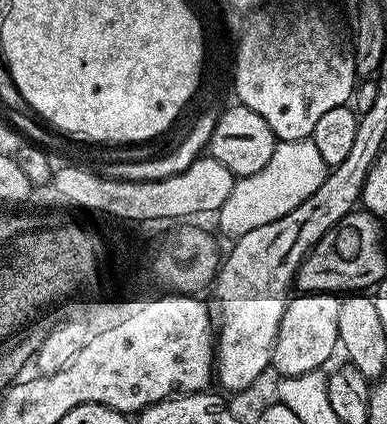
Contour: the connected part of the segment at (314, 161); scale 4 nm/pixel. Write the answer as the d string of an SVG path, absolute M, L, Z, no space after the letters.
M312 139L305 141L278 141L272 151L272 159L256 171L256 175L239 177L232 187L232 195L224 199L218 208L216 220L230 239L242 237L264 223L272 223L282 214L292 211L298 202L308 199L312 192L312 183L326 178L328 166L320 159L320 151Z

